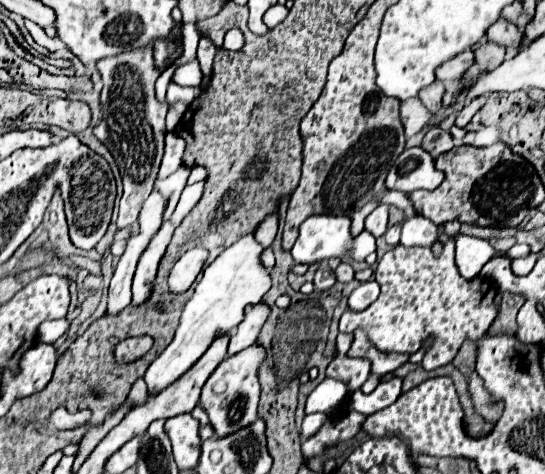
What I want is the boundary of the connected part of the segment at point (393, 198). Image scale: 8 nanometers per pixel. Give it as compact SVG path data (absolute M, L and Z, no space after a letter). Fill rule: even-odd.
M392 190L390 194L382 196L382 202L384 202L384 204L394 204L394 206L398 206L398 208L406 214L406 218L412 218L412 216L416 216L416 212L414 212L414 206L412 206L412 202L410 202L408 196L410 196L410 194L406 194L406 192Z

